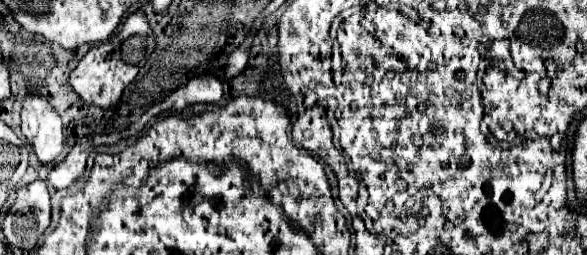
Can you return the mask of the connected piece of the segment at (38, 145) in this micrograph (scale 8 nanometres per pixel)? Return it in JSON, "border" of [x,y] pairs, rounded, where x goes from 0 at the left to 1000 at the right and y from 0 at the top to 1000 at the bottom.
{"border":[[[43,376],[36,424],[36,510],[73,643],[90,635],[107,588],[104,463],[77,376]]]}

